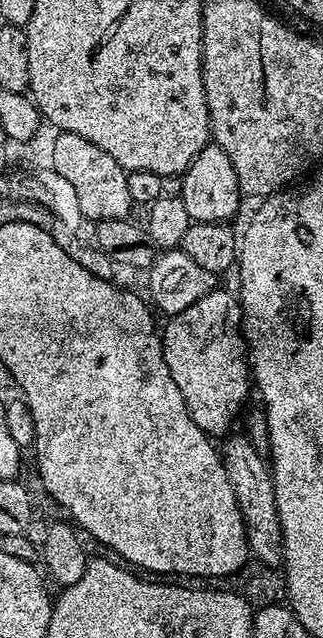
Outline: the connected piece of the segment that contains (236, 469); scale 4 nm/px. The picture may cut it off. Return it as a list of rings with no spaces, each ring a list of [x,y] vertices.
[[[230,433],[222,442],[225,443],[219,446],[221,459],[227,468],[227,480],[231,480],[231,488],[235,488],[235,500],[243,516],[249,553],[264,566],[280,567],[283,562],[283,536],[279,512],[275,508],[275,484],[270,463],[244,433]]]

